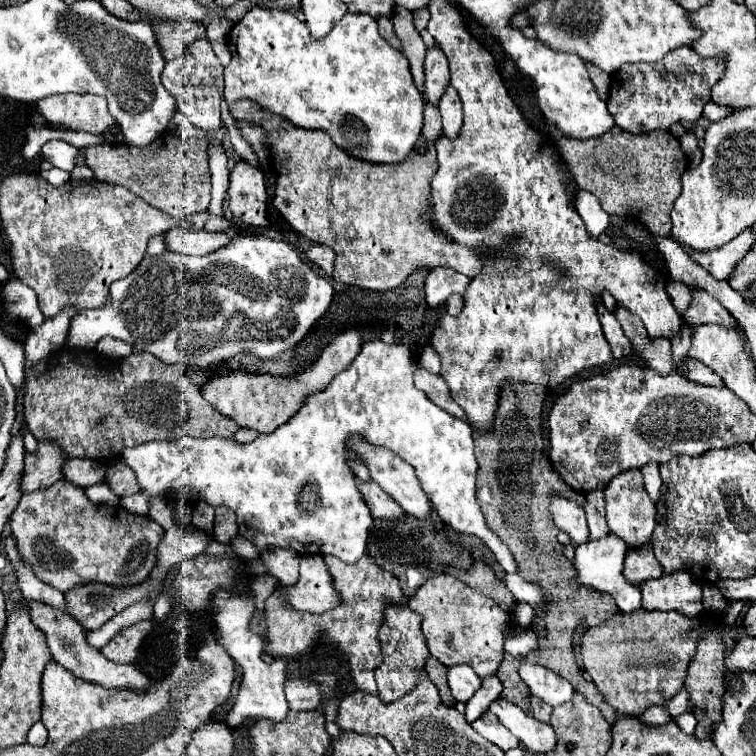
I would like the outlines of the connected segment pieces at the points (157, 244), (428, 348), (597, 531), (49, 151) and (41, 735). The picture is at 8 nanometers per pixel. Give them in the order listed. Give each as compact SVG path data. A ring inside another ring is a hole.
M165 233L155 235L153 239L149 239L147 255L161 255L161 253L165 253L165 251L167 251L167 247L165 247Z
M425 345L423 351L421 351L421 357L419 357L419 367L427 369L429 373L439 373L441 369L441 359L437 355L437 351L433 349L433 345Z
M595 489L595 491L587 493L585 497L587 497L585 513L587 513L587 525L589 525L589 531L591 531L591 539L599 539L599 537L609 533L609 527L605 523L603 489Z
M49 141L43 145L41 149L43 157L49 159L49 163L57 169L63 169L63 171L73 171L75 165L77 165L77 155L79 155L79 149L69 145L67 141Z
M35 723L27 735L27 743L29 745L45 745L47 743L47 729L43 727L43 723Z

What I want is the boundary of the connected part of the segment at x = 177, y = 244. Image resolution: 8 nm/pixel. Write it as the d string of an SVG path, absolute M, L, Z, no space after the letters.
M179 227L167 231L167 247L185 255L209 255L229 243L231 235L227 231L183 231Z

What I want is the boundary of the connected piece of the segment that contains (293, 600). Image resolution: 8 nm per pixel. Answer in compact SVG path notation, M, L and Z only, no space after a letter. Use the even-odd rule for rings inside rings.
M321 555L301 557L301 577L297 585L283 593L297 611L323 613L339 605L337 591L333 589L331 575L323 563Z

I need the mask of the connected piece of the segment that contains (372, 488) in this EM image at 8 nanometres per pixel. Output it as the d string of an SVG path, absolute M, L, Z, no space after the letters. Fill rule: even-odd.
M359 481L359 489L365 495L365 501L371 509L371 513L377 519L401 519L401 515L407 515L401 505L389 497L389 493L385 493L377 483L365 483Z

